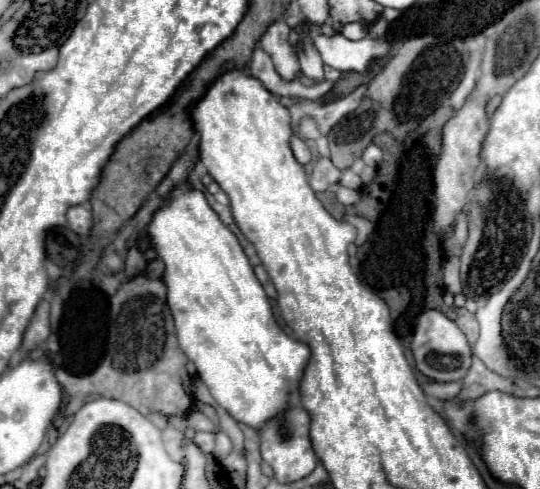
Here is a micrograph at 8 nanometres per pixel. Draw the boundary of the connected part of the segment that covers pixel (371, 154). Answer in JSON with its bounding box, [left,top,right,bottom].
[363,145,381,167]

